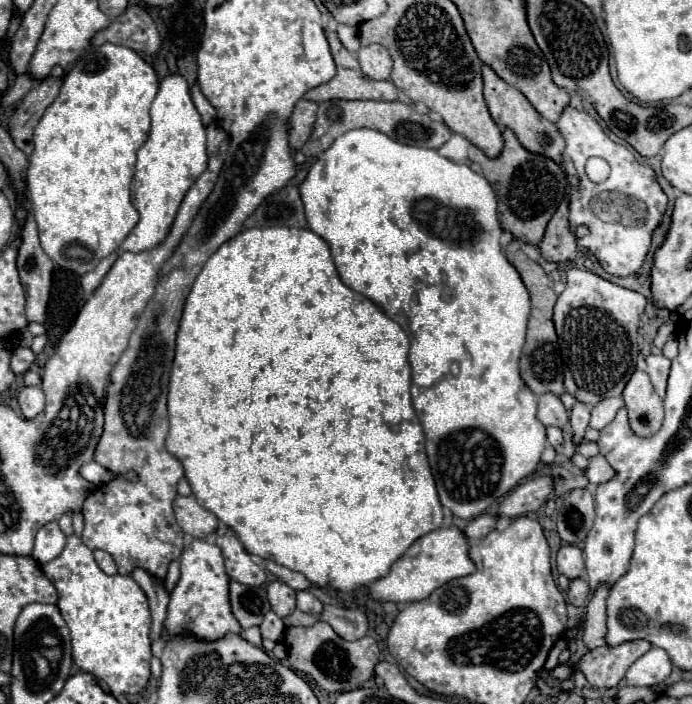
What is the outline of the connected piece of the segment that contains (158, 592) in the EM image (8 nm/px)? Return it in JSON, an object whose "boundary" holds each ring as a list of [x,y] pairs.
{"boundary":[[[135,567],[135,571],[131,573],[131,577],[139,583],[139,587],[145,591],[145,595],[149,599],[151,617],[153,617],[151,639],[159,639],[161,631],[163,631],[163,619],[167,615],[167,603],[169,603],[169,591],[165,589],[165,581],[153,577],[143,567]]]}

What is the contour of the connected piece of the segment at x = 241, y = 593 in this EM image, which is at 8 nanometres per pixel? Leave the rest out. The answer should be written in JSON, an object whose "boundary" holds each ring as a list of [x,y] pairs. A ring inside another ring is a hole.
{"boundary":[[[231,581],[229,587],[231,609],[243,629],[261,625],[263,617],[271,611],[267,593],[263,587],[243,587],[243,583]]]}

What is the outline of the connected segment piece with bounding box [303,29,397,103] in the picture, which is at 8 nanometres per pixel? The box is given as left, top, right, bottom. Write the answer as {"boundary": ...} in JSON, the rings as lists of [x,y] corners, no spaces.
{"boundary":[[[325,29],[325,35],[337,65],[337,75],[331,81],[307,91],[303,99],[315,103],[331,99],[379,99],[379,101],[397,99],[397,89],[391,81],[367,79],[359,69],[357,57],[341,45],[337,33]]]}

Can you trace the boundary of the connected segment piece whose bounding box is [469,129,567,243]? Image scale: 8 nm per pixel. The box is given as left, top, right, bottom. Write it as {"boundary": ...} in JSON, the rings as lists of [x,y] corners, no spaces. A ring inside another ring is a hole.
{"boundary":[[[503,129],[505,147],[499,157],[491,159],[487,157],[479,147],[469,147],[469,159],[477,165],[481,165],[481,171],[485,179],[491,183],[497,201],[499,201],[499,221],[503,229],[509,229],[519,241],[525,243],[539,243],[547,221],[559,207],[559,203],[565,199],[565,187],[567,177],[559,163],[553,159],[547,159],[545,155],[535,155],[527,151],[515,137],[511,129]]]}

